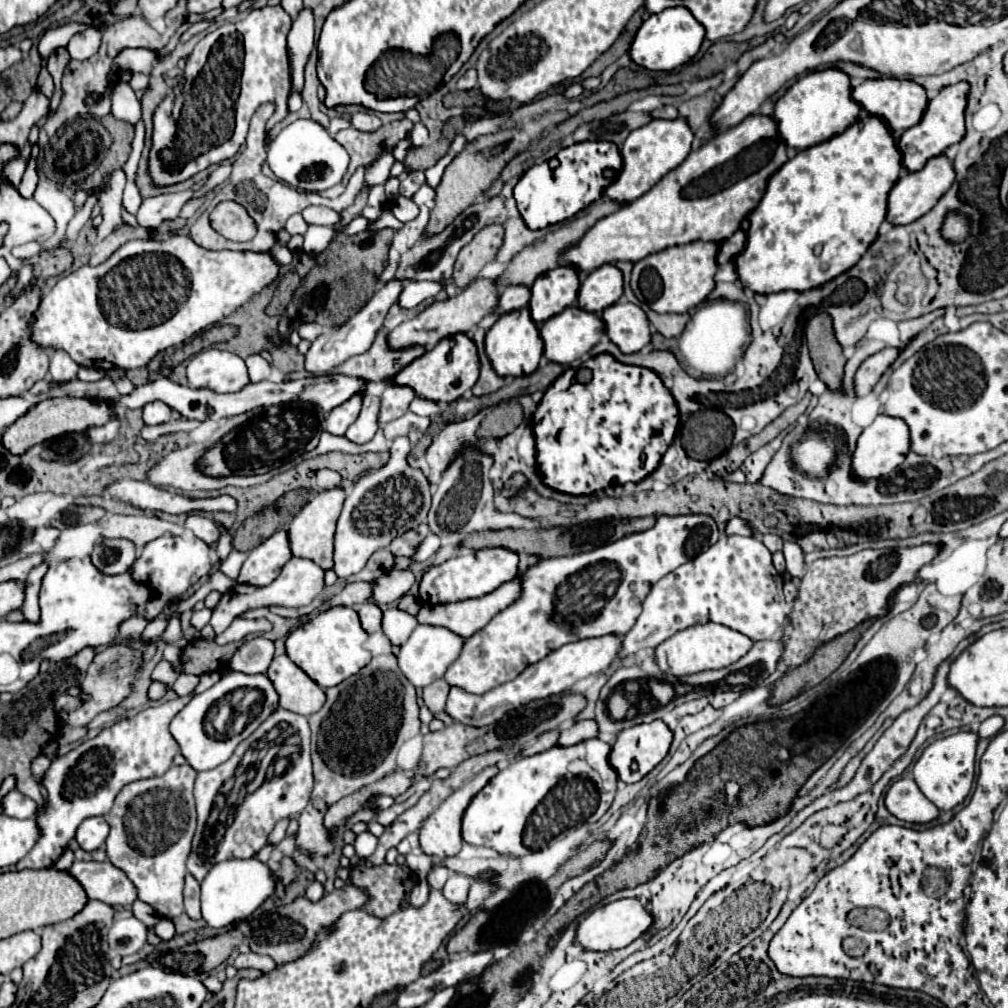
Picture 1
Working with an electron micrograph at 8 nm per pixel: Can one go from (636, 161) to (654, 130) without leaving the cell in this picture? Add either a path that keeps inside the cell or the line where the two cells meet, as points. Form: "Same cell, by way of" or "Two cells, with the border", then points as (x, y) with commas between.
Same cell, by way of (644, 147)

